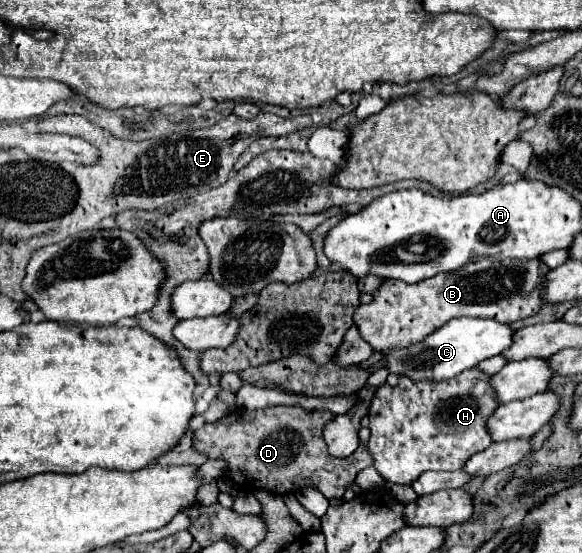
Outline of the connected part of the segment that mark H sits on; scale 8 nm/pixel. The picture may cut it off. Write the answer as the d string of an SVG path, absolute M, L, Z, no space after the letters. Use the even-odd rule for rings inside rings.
M470 368L470 372L462 372L462 376L456 376L454 380L414 382L408 376L402 376L396 386L384 384L376 390L368 412L372 430L368 450L374 458L374 468L384 480L394 484L412 484L422 472L428 470L462 470L470 456L482 452L490 446L490 442L494 442L486 424L498 406L500 402L490 384L490 376L478 368Z

